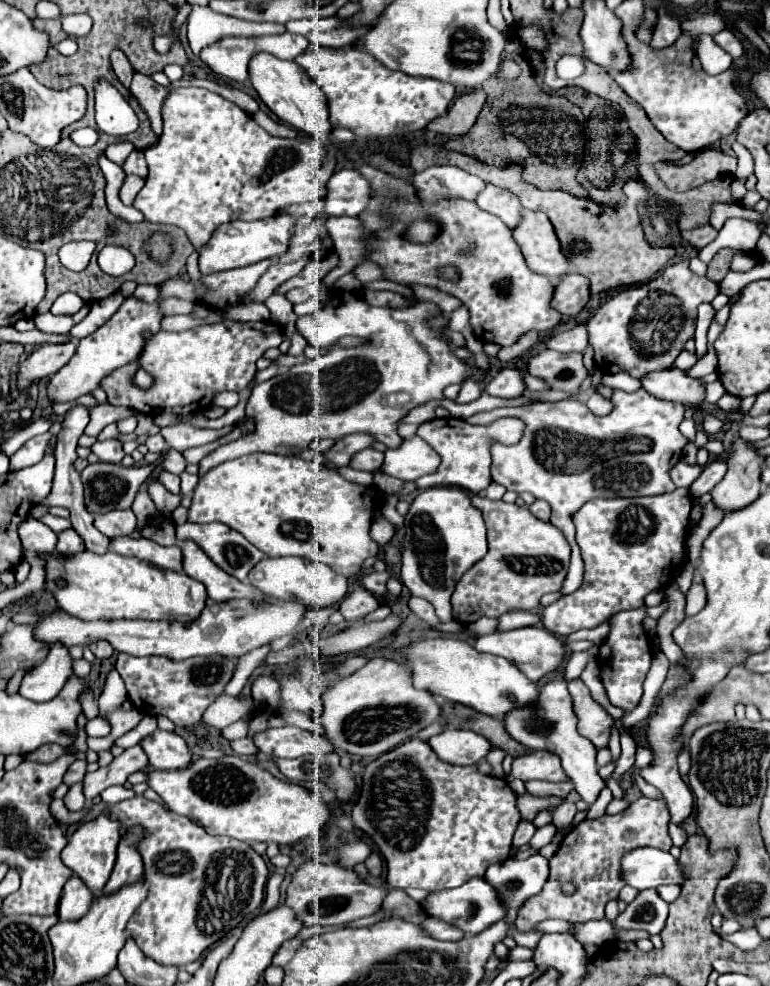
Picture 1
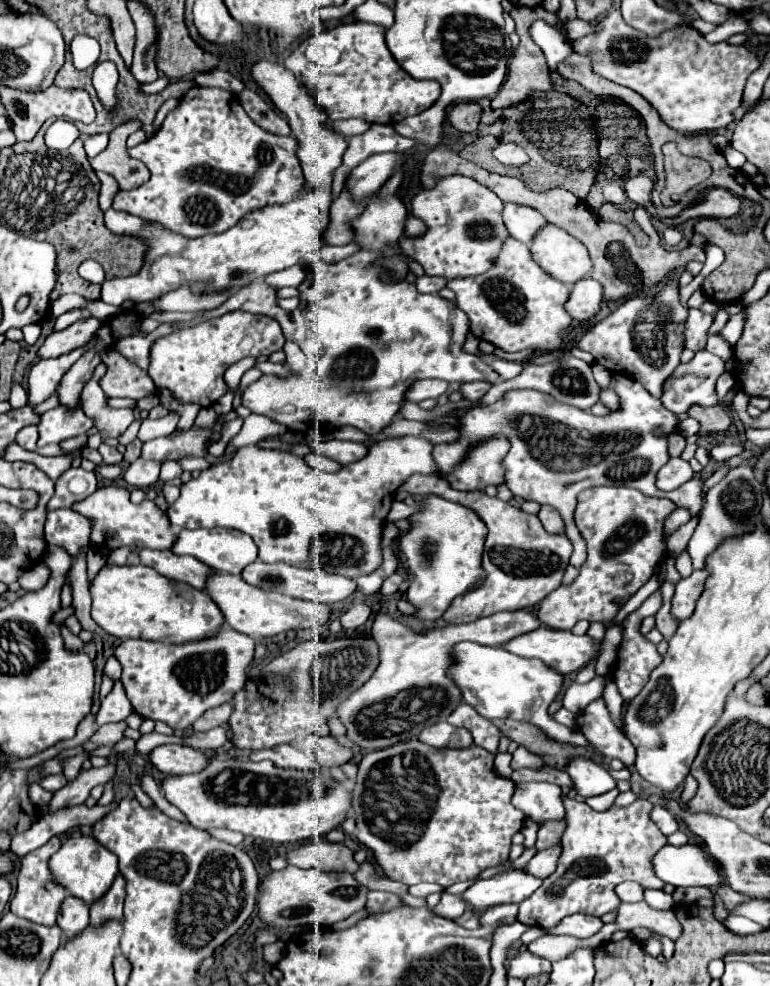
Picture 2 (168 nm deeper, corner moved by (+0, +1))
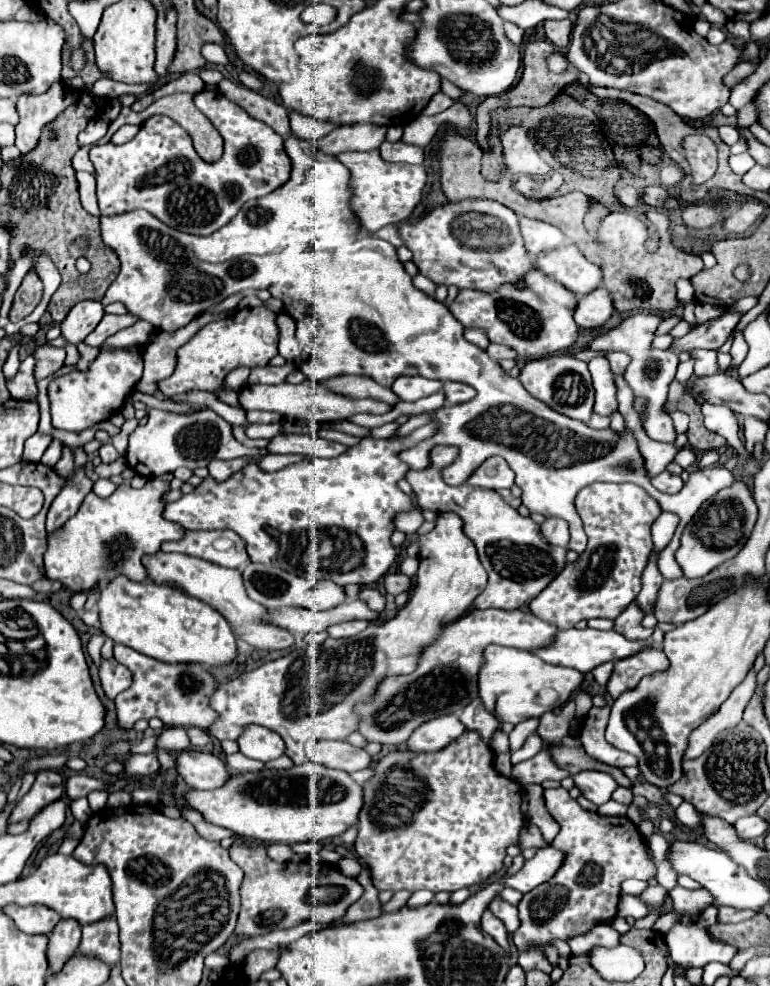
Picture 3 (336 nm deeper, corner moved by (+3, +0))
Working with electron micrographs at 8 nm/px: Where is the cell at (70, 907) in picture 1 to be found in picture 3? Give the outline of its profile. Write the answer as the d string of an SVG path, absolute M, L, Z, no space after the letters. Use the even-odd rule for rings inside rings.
M61 918L49 936L49 966L51 970L61 970L61 966L77 952L81 942L81 924L73 918Z

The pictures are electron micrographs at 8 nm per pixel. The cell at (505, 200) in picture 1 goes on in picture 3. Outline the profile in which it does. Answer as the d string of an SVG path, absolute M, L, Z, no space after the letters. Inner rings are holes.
M519 216L519 228L521 228L521 236L525 240L525 248L531 256L567 242L559 228L555 228L547 222L535 220L535 218Z

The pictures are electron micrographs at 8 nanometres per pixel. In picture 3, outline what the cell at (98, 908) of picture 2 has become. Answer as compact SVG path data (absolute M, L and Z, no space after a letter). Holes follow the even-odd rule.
M105 916L99 922L83 926L83 938L79 950L87 956L101 958L107 964L119 962L119 926L117 916Z

